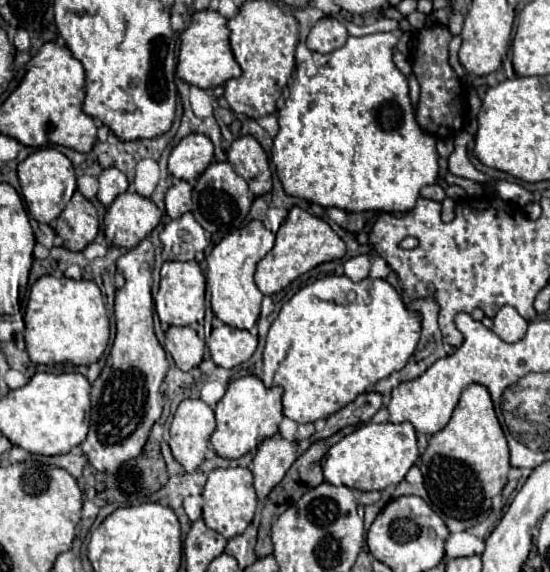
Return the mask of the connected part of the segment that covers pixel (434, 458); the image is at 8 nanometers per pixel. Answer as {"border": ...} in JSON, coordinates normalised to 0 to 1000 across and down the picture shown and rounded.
{"border":[[[855,671],[840,685],[818,738],[778,769],[778,783],[767,804],[760,804],[760,815],[785,885],[804,899],[829,909],[855,909],[891,892],[895,871],[920,850],[927,808],[916,755],[880,675]]]}

